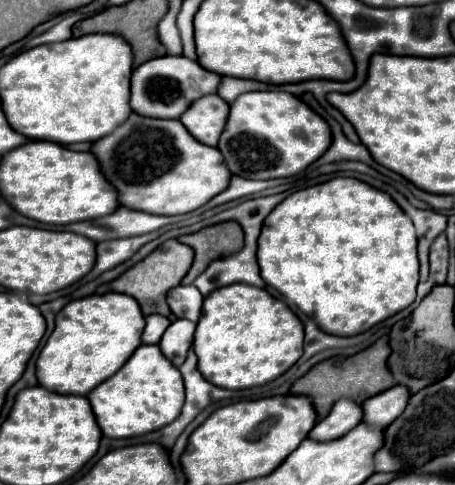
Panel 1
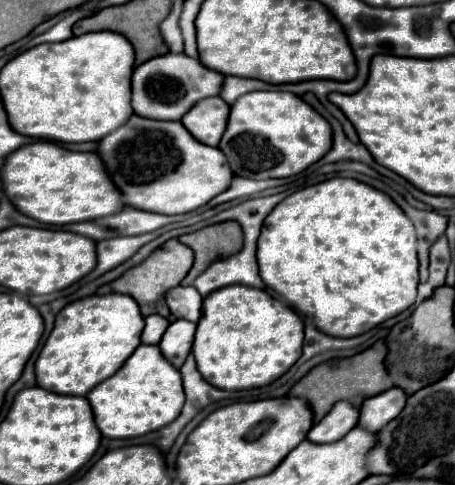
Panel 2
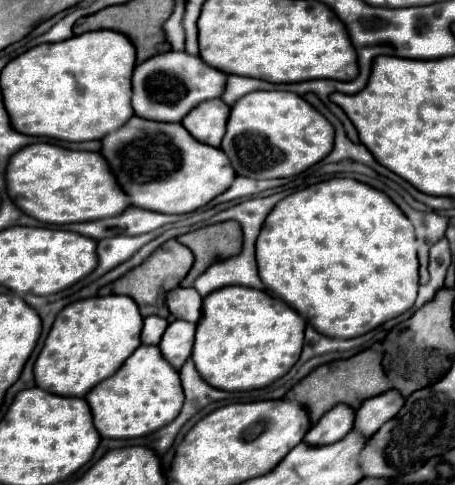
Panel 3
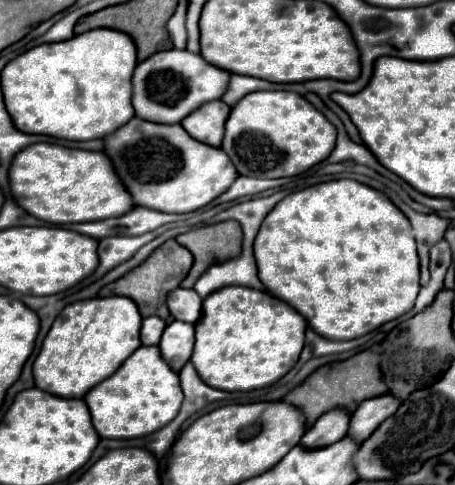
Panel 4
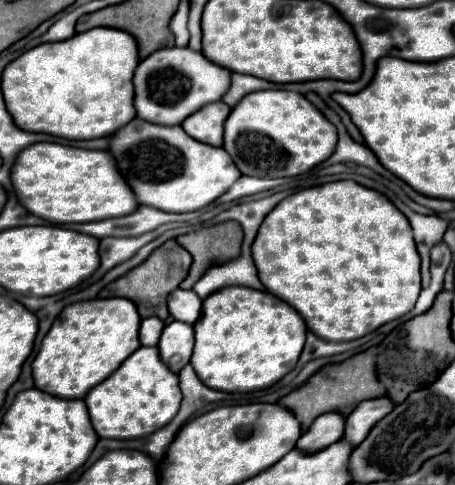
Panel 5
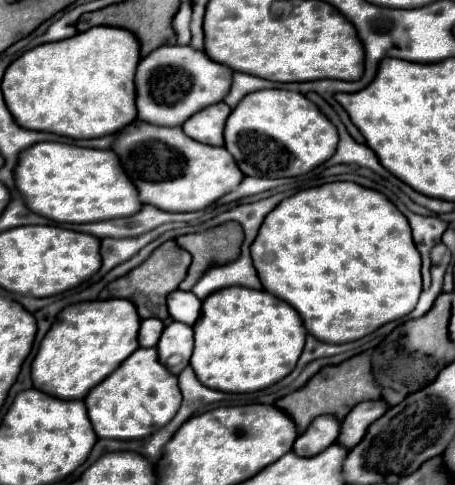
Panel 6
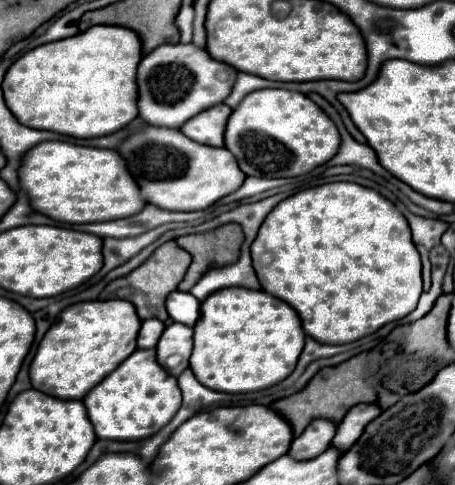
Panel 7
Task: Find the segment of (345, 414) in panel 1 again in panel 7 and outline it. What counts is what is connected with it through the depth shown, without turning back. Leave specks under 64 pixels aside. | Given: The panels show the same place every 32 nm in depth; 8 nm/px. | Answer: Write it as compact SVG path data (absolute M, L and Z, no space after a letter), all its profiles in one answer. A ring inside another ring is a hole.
M314 420L308 424L308 428L292 440L288 456L296 460L312 460L320 456L324 450L328 450L328 440L332 440L336 430L336 424L328 420Z

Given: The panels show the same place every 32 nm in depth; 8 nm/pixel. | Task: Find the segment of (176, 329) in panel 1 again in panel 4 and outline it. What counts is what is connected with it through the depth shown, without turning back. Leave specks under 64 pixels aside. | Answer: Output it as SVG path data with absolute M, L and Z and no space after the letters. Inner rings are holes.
M174 320L166 326L162 340L158 344L162 358L172 366L172 370L180 370L192 356L194 348L194 326Z

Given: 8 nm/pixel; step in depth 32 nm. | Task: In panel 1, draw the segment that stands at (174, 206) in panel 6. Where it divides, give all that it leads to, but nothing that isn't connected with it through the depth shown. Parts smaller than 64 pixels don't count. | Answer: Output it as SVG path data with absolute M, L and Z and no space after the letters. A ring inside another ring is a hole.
M132 114L120 128L112 134L94 142L92 152L100 160L104 176L118 190L120 202L136 210L196 210L212 200L216 194L224 192L230 184L230 172L224 164L224 156L218 148L200 144L190 132L180 124L180 120L156 120L140 114Z

